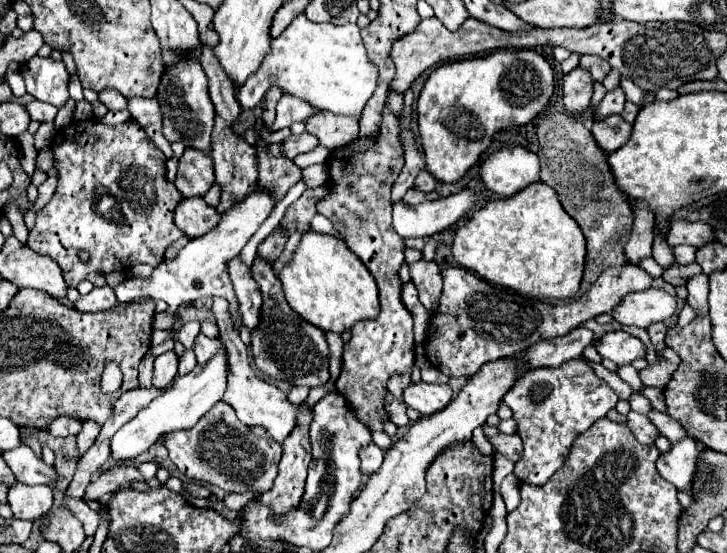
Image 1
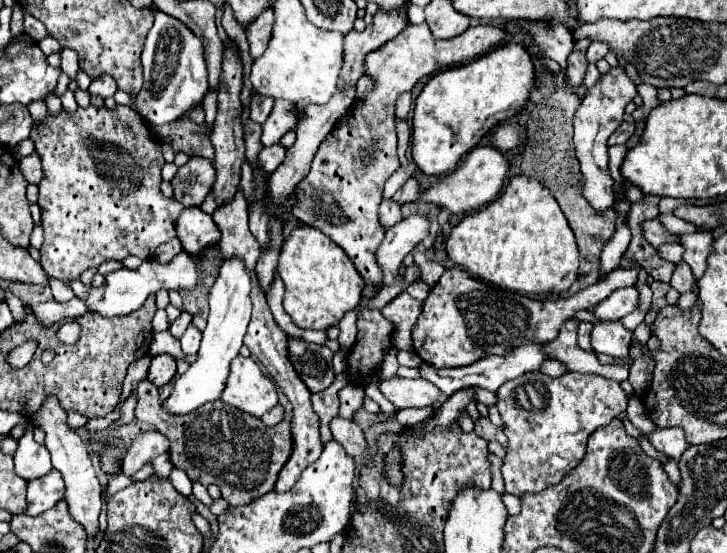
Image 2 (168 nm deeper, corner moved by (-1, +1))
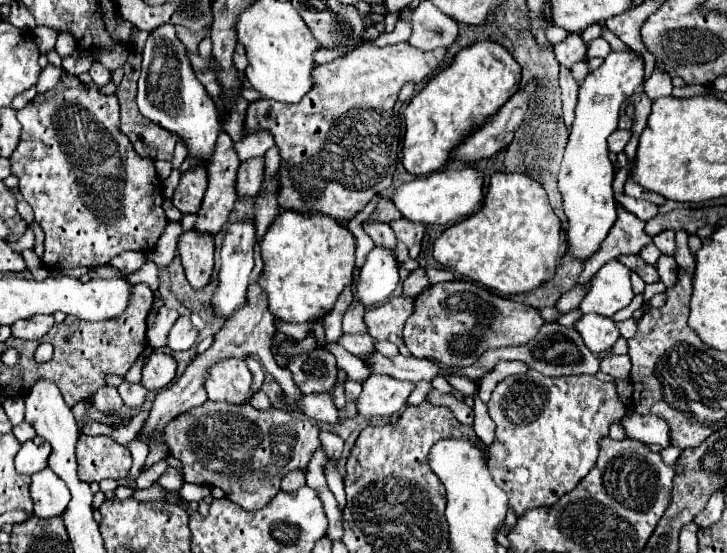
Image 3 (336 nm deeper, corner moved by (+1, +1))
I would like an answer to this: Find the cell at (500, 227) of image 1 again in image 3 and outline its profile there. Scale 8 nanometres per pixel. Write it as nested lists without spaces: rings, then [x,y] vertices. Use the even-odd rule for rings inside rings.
[[[494,173],[490,177],[490,185],[484,195],[482,207],[470,217],[462,219],[460,223],[448,227],[432,249],[434,259],[446,269],[458,271],[460,275],[476,283],[482,283],[484,287],[494,289],[502,295],[528,293],[538,289],[554,275],[560,261],[560,253],[562,253],[562,227],[560,219],[554,215],[548,203],[546,191],[534,179],[520,173]]]

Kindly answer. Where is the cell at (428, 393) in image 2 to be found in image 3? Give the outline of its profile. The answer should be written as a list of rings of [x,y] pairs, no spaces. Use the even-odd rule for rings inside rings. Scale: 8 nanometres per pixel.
[[[370,375],[362,383],[362,393],[356,401],[358,415],[362,417],[378,417],[392,415],[406,405],[408,395],[414,389],[412,381],[398,381],[386,375]]]

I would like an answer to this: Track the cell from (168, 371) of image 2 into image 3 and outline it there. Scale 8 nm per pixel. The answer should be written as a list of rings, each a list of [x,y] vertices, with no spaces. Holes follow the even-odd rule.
[[[154,351],[142,367],[142,385],[148,391],[160,391],[172,383],[176,375],[176,359],[164,351]]]

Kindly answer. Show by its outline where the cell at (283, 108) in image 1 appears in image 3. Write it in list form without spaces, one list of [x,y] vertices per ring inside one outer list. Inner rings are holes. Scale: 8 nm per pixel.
[[[260,131],[256,135],[246,135],[242,141],[234,143],[234,149],[240,157],[240,161],[248,161],[252,157],[264,157],[264,153],[272,147],[272,135],[268,131]]]

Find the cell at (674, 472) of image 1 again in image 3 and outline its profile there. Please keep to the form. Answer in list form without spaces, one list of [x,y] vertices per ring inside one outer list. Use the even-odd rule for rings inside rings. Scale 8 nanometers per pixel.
[[[630,411],[620,419],[620,425],[624,427],[628,439],[640,441],[644,445],[658,443],[662,447],[668,447],[668,423],[664,423],[664,419],[656,415],[640,415],[636,411]]]

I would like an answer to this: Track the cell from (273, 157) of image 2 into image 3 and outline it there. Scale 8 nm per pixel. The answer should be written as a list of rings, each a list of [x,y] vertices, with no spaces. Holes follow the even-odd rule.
[[[248,159],[240,165],[236,175],[236,193],[240,197],[256,197],[264,177],[264,159]]]

